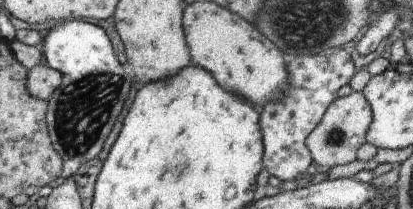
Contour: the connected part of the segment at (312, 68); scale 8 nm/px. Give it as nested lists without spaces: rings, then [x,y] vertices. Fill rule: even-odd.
[[[337,48],[332,53],[299,55],[287,62],[287,91],[277,101],[269,101],[259,109],[259,131],[261,131],[263,169],[279,181],[293,181],[305,173],[312,161],[305,146],[307,135],[316,127],[329,107],[337,98],[337,89],[347,85],[357,72],[351,59],[351,50]]]

